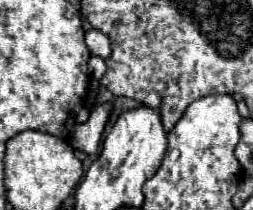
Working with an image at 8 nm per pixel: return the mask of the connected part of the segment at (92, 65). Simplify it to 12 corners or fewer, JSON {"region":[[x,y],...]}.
{"region":[[103,58],[89,60],[89,72],[93,80],[105,74],[107,66]]}

